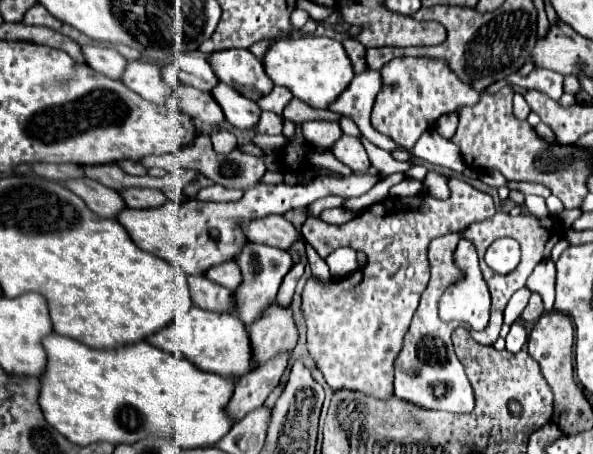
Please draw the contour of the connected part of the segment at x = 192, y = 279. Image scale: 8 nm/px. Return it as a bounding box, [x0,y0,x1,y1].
[188,275,232,311]

